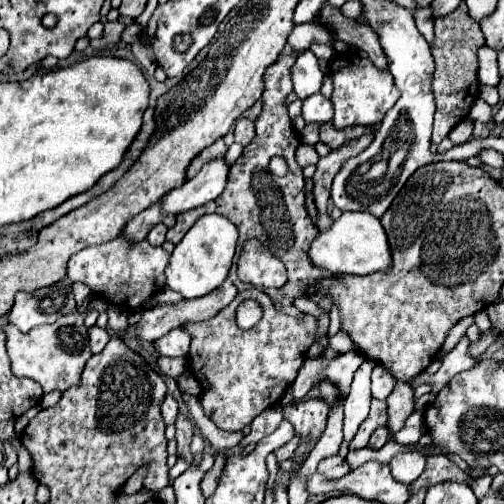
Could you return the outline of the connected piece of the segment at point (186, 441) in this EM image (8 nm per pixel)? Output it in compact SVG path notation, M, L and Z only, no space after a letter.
M180 413L176 419L176 441L178 441L178 457L184 459L188 465L192 465L194 455L190 453L190 441L192 441L192 423Z

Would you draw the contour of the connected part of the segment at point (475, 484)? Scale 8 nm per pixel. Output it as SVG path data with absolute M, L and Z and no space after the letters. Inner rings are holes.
M482 475L482 477L474 479L470 487L472 487L474 495L480 499L480 497L486 497L486 493L490 491L490 485L492 485L492 475Z

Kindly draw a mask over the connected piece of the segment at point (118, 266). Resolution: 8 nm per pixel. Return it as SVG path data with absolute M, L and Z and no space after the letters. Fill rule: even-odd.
M116 237L114 241L86 247L76 253L68 263L66 277L70 283L88 285L96 295L102 297L102 301L132 313L134 309L144 307L150 297L166 287L164 269L168 265L168 259L170 255L162 247L154 247L146 239L138 241L138 245L130 245L126 237Z

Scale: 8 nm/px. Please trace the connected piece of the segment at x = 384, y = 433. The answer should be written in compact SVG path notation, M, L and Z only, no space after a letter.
M378 427L378 429L372 433L372 437L370 437L370 441L368 441L368 447L378 451L378 449L386 443L386 439L388 439L388 429L386 429L386 427Z

